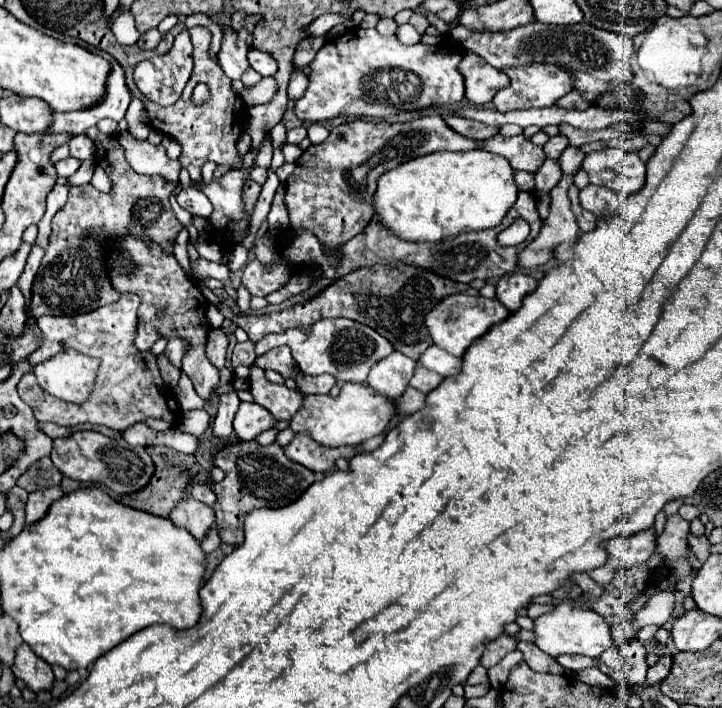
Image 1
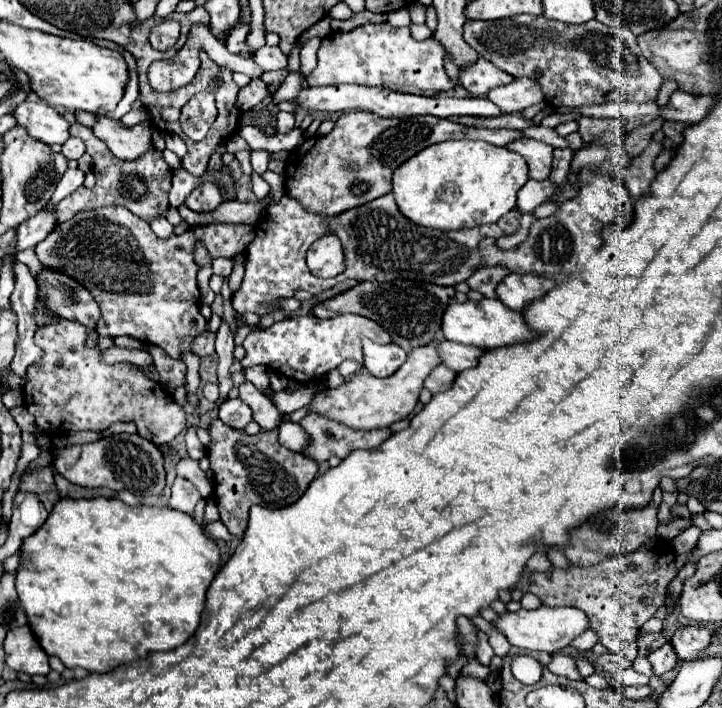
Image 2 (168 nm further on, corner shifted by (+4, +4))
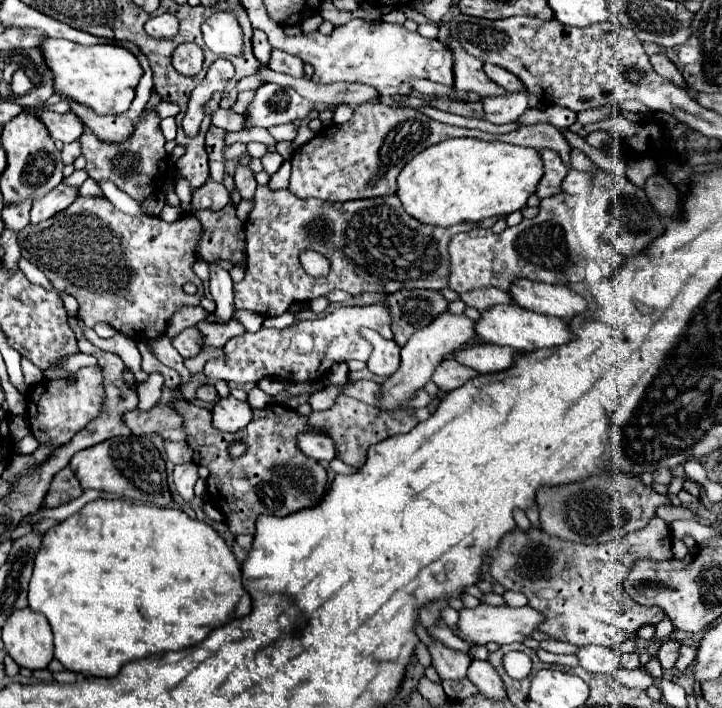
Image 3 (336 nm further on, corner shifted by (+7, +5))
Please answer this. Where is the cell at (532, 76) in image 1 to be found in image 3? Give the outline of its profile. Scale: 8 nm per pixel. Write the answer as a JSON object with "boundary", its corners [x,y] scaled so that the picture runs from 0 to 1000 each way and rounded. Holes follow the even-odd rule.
{"boundary":[[[729,129],[709,131],[709,134],[701,134],[701,137],[668,140],[668,143],[670,143],[670,168],[684,174],[684,177],[712,174],[731,154]]]}

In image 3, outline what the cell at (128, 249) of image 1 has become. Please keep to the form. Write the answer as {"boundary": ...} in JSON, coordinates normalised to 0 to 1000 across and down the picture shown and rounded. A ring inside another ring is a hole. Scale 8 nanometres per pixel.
{"boundary":[[[108,278],[97,292],[91,292],[89,298],[83,298],[80,304],[64,309],[61,315],[53,315],[53,318],[39,318],[33,321],[28,329],[25,329],[25,346],[28,346],[28,357],[33,366],[39,366],[44,374],[50,374],[66,394],[69,400],[86,411],[86,414],[94,414],[100,419],[108,422],[111,428],[111,451],[122,459],[122,462],[130,462],[133,456],[150,456],[155,459],[163,470],[186,479],[186,482],[211,482],[222,473],[227,473],[230,468],[230,459],[233,459],[233,451],[241,445],[241,439],[252,431],[277,431],[277,422],[283,419],[283,405],[277,400],[277,394],[269,388],[266,383],[266,371],[271,369],[271,343],[274,343],[274,335],[277,335],[277,312],[269,306],[269,304],[252,304],[249,309],[238,312],[238,315],[230,315],[227,309],[222,306],[208,306],[208,304],[175,304],[169,298],[163,298],[150,281],[139,281],[139,278]],[[266,397],[271,405],[274,405],[274,414],[271,417],[258,417],[255,414],[255,400]]]}

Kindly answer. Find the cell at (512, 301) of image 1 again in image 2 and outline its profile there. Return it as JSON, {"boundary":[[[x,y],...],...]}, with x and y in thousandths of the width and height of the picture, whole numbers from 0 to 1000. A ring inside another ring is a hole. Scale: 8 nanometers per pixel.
{"boundary":[[[711,384],[688,404],[688,421],[708,438],[722,441],[730,427],[755,418],[755,412],[760,412],[766,404],[769,398],[755,390]]]}

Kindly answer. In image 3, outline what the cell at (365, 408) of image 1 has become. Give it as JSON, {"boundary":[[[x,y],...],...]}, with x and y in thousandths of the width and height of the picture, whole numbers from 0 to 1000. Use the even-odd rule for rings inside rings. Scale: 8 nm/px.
{"boundary":[[[618,439],[618,442],[607,445],[607,451],[601,451],[601,456],[596,456],[596,462],[579,465],[565,479],[565,484],[557,490],[557,513],[554,513],[551,524],[529,541],[529,564],[526,564],[529,572],[535,578],[551,578],[557,569],[562,569],[573,552],[579,552],[582,547],[587,547],[596,538],[598,524],[620,501],[620,496],[648,484],[654,476],[657,476],[657,453],[651,448],[645,448],[643,442],[629,445],[629,442]]]}

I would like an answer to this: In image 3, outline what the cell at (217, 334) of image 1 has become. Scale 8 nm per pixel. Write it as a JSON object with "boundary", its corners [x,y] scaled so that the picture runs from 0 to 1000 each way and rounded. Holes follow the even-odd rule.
{"boundary":[[[260,462],[238,479],[238,487],[255,507],[260,507],[260,504],[271,504],[277,499],[277,479],[280,479],[277,468],[271,462]]]}

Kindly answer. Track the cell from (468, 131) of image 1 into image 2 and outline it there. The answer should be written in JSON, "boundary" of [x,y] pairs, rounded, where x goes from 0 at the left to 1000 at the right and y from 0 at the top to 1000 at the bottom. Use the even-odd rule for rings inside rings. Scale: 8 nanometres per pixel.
{"boundary":[[[697,161],[688,167],[661,167],[661,164],[639,164],[630,167],[630,172],[641,175],[641,178],[655,178],[655,181],[676,182],[713,182],[730,181],[738,178],[735,169],[727,169],[722,161]]]}

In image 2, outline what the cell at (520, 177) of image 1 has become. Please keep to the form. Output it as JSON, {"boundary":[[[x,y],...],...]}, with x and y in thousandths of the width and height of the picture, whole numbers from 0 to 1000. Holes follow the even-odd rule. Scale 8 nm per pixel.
{"boundary":[[[730,254],[727,263],[716,273],[715,292],[726,302],[741,297],[747,288],[752,288],[766,268],[771,266],[771,260],[760,257],[760,254]]]}

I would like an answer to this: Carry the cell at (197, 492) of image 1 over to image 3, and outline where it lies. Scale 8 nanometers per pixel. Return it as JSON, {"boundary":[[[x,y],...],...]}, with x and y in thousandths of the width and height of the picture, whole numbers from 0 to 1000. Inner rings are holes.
{"boundary":[[[227,623],[227,634],[230,634],[230,643],[233,643],[233,648],[238,651],[238,654],[260,654],[260,651],[266,651],[266,637],[263,637],[263,631],[255,626],[255,623],[247,623],[247,626],[241,626],[241,623]]]}

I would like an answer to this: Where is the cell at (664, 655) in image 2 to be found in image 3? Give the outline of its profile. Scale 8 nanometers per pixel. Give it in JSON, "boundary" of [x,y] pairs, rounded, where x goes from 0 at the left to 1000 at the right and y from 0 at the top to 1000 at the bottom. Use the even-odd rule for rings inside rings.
{"boundary":[[[920,905],[914,911],[914,919],[911,919],[911,934],[917,939],[917,945],[931,945],[936,931],[939,931],[939,919],[942,919],[942,908],[939,905]]]}

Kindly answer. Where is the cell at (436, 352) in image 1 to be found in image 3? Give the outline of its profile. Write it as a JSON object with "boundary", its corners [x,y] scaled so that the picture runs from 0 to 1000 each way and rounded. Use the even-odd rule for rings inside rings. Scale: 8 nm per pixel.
{"boundary":[[[657,487],[637,499],[629,507],[657,518],[662,527],[693,527],[712,516],[712,510],[723,501],[723,496],[690,487]]]}

